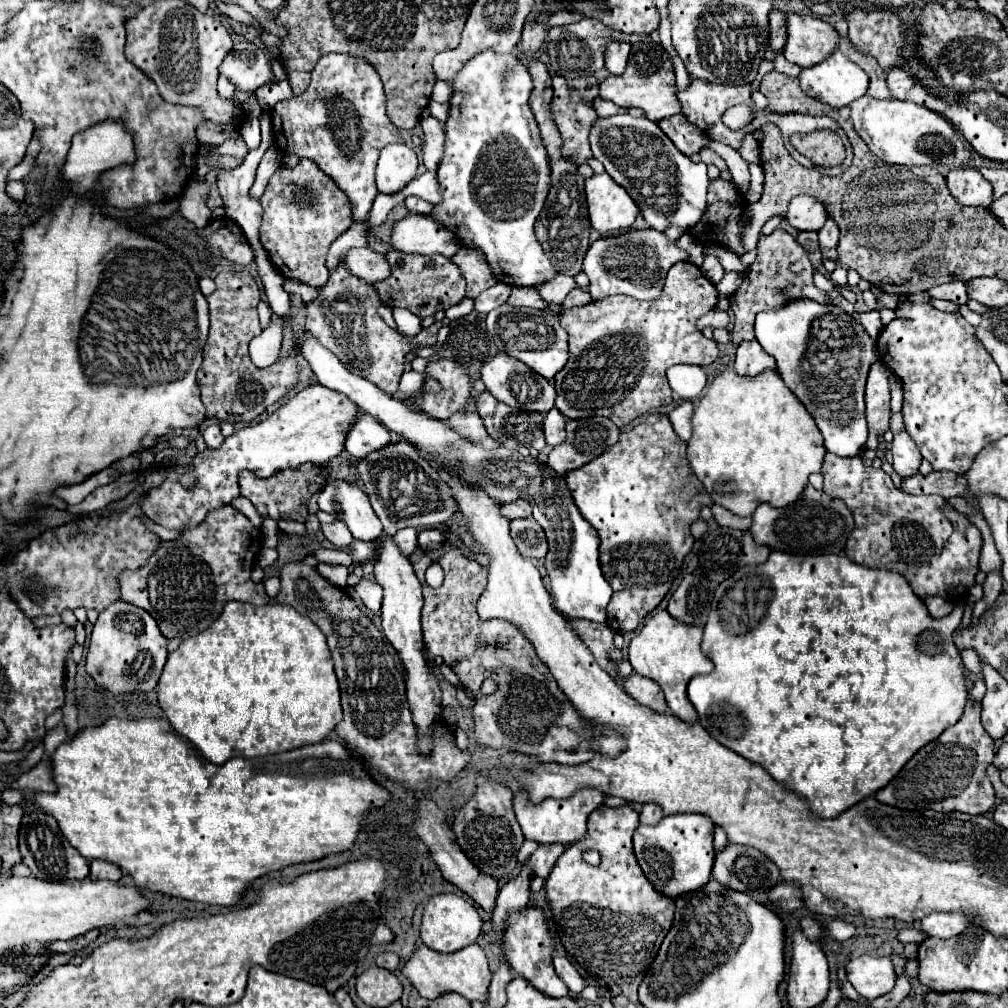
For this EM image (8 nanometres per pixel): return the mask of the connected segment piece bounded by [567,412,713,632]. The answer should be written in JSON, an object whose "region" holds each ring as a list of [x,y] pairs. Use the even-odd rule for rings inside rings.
{"region":[[[655,412],[635,428],[623,430],[619,444],[603,456],[567,474],[567,486],[577,508],[601,538],[601,568],[613,588],[607,624],[615,632],[633,632],[659,606],[693,548],[695,540],[689,526],[699,518],[701,508],[713,506],[711,496],[687,462],[685,446],[675,436],[669,416]]]}

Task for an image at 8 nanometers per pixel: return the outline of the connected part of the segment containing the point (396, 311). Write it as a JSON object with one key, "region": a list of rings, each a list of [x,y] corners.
{"region":[[[393,308],[393,318],[397,322],[399,332],[405,336],[415,336],[421,332],[421,320],[417,316],[413,316],[411,312],[407,312],[403,308]]]}

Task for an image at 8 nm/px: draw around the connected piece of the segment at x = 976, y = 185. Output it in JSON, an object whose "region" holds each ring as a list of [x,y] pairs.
{"region":[[[955,168],[947,174],[947,188],[959,204],[989,206],[993,202],[993,188],[975,168]]]}

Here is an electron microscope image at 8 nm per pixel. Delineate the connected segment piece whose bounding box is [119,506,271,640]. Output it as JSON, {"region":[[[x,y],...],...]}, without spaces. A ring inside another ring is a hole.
{"region":[[[233,506],[217,508],[215,512],[209,512],[203,524],[185,530],[185,534],[179,540],[173,542],[161,542],[159,550],[149,558],[149,562],[137,570],[137,572],[123,572],[121,574],[121,600],[131,602],[143,610],[147,610],[159,624],[165,638],[181,638],[187,640],[191,636],[197,636],[205,628],[211,626],[213,620],[219,618],[223,606],[229,600],[249,602],[249,604],[265,604],[271,598],[265,598],[263,584],[255,584],[249,574],[257,560],[257,552],[261,548],[261,530],[253,526],[239,510]]]}

